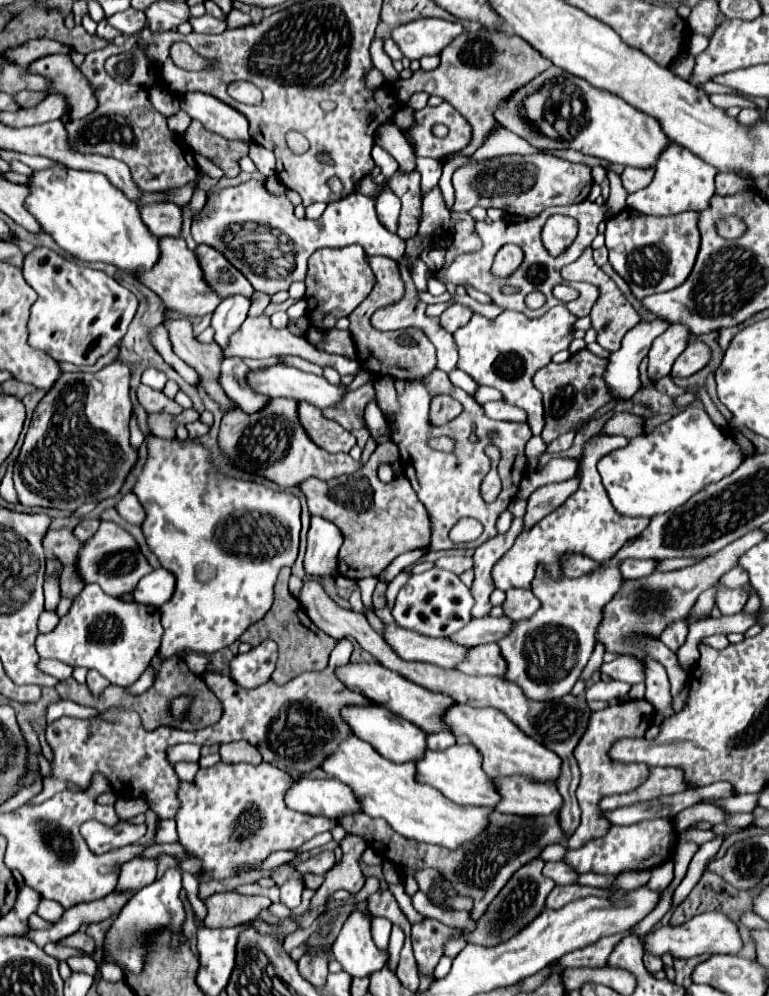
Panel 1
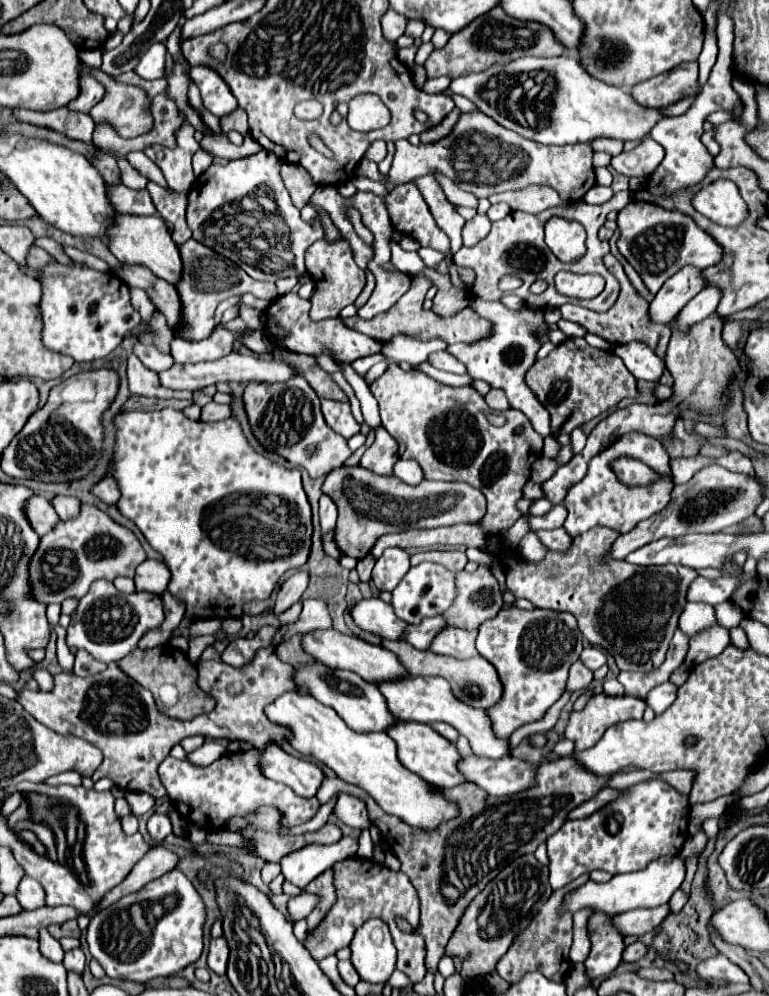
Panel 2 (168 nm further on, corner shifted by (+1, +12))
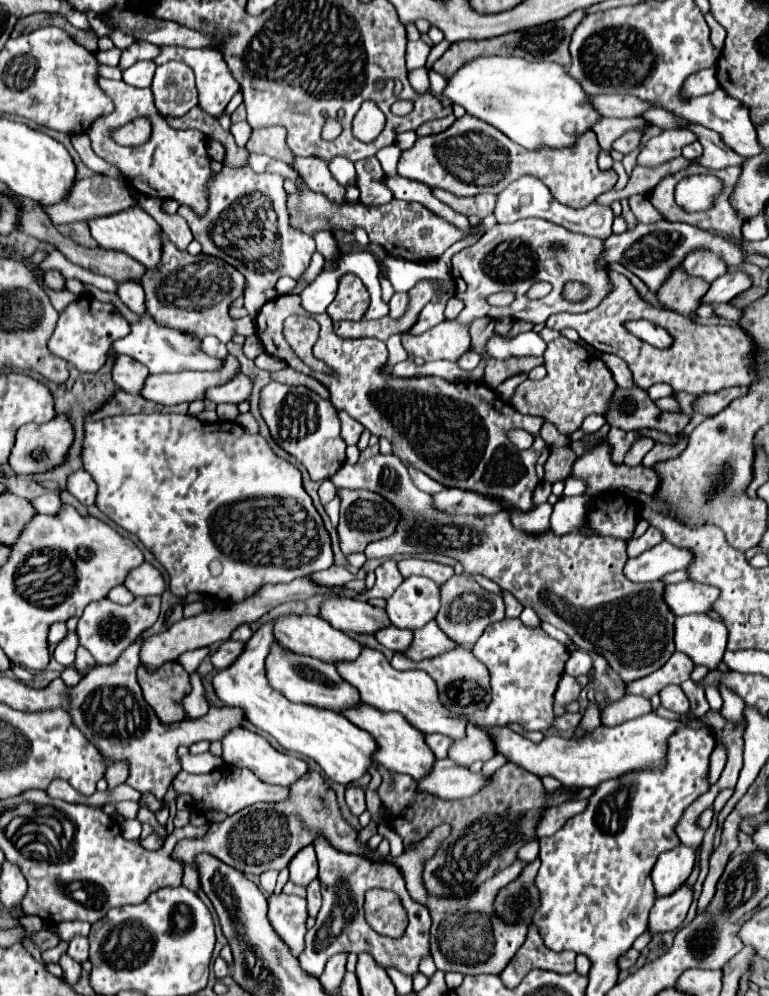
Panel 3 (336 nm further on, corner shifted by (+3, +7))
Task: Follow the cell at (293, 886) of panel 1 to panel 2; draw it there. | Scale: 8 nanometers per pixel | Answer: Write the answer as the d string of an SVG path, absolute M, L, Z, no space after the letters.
M343 837L333 845L305 845L281 859L281 871L285 879L297 887L305 887L313 877L331 869L333 863L353 857L359 849L359 839Z

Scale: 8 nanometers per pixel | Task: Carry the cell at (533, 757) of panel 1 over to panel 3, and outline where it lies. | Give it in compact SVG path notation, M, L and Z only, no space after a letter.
M363 648L361 656L357 660L339 662L335 666L337 666L339 674L343 676L343 680L347 680L349 684L355 684L355 688L359 688L359 692L363 696L363 704L369 704L381 712L401 712L407 718L407 722L413 724L423 734L439 732L453 740L465 738L465 724L467 724L465 716L455 714L447 706L441 704L437 684L431 676L427 676L427 672L423 672L423 670L399 672L399 670L391 668L389 660L379 650L371 650L371 648Z

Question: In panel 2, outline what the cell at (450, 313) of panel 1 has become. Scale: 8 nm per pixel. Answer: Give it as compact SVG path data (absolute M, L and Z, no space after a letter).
M425 269L423 275L433 279L435 287L439 289L435 299L433 299L433 311L437 315L451 317L469 305L469 295L465 291L457 291L457 287L453 287L449 275L439 275L431 269Z

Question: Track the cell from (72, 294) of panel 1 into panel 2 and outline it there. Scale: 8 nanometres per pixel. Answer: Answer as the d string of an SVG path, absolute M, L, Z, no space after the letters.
M51 263L39 269L43 279L43 343L51 351L73 357L75 361L95 361L107 357L123 337L141 323L141 315L131 307L129 287L113 273L87 269L83 265L65 267Z

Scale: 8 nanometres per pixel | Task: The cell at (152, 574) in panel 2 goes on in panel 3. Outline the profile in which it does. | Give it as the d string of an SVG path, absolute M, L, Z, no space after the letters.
M149 562L133 568L125 580L125 586L135 596L161 596L165 592L165 580L161 572Z

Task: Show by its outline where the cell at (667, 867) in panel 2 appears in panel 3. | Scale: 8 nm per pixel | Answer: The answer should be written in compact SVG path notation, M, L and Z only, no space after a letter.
M683 844L671 852L663 852L651 870L655 898L663 898L675 892L679 884L683 884L689 878L693 864L695 864L695 850Z

